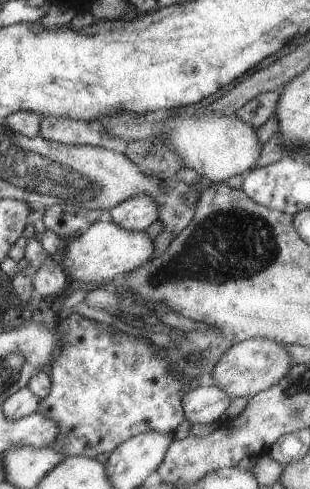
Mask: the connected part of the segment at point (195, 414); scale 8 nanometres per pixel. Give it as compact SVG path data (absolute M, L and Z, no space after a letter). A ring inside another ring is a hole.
M213 384L190 389L181 397L185 419L191 424L220 421L220 415L231 401L231 396L227 396Z

